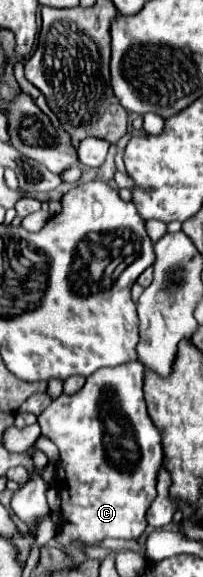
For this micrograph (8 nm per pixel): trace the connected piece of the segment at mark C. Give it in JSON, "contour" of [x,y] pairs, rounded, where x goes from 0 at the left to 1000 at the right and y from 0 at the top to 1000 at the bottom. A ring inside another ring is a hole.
{"contour":[[[621,627],[611,634],[473,641],[473,648],[424,655],[424,666],[384,679],[305,679],[187,721],[207,756],[246,759],[296,780],[276,832],[286,856],[305,863],[305,915],[276,936],[305,946],[335,946],[345,936],[404,936],[424,946],[463,946],[512,932],[650,936],[719,915],[719,887],[739,870],[768,863],[768,818],[808,797],[808,783],[788,769],[788,745],[719,714],[700,641],[709,634],[690,634],[690,627]]]}

